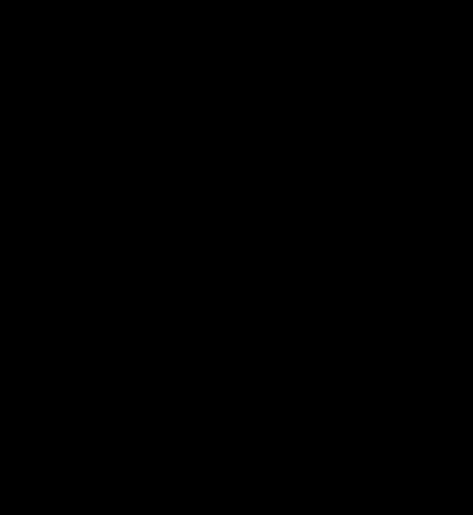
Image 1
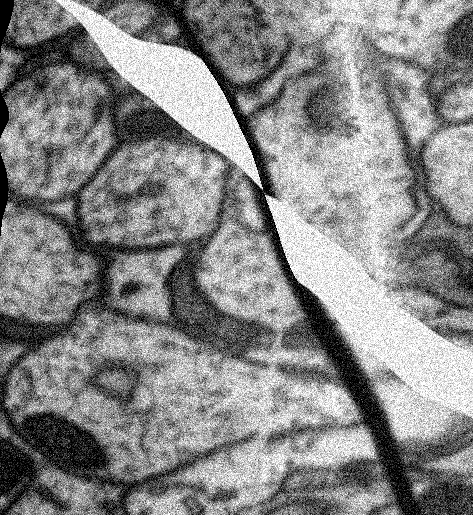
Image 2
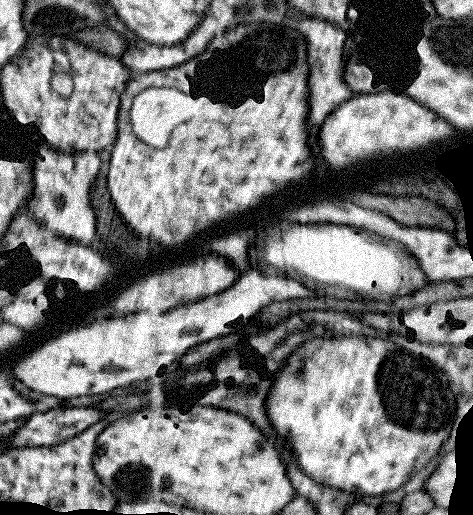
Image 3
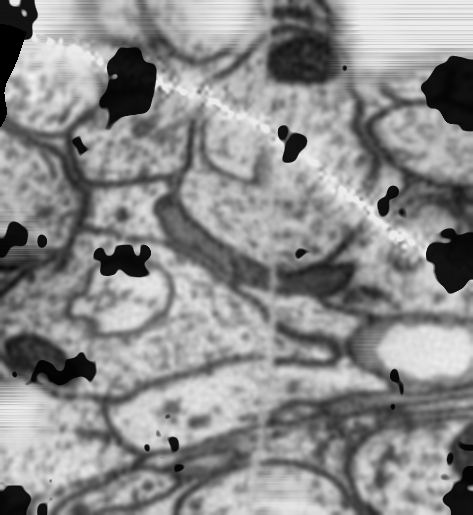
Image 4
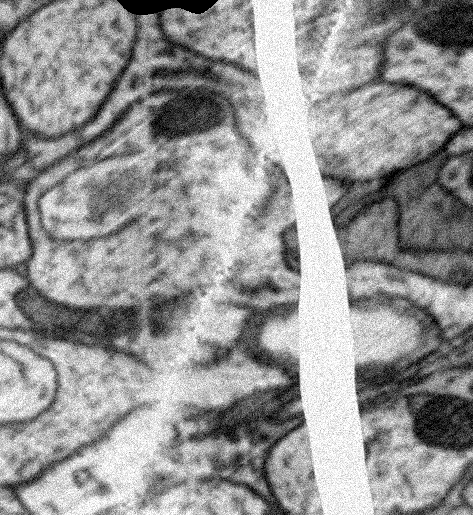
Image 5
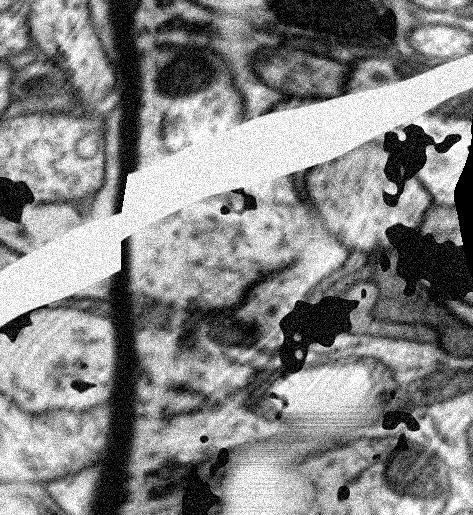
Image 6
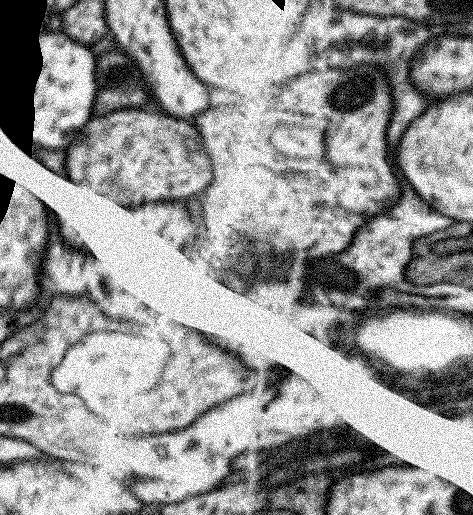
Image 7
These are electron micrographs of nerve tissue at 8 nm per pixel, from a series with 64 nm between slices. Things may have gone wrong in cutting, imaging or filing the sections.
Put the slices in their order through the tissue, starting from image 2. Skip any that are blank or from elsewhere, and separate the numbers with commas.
2, 3, 4, 5, 6, 7

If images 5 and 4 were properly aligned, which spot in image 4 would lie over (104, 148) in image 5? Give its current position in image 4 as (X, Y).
(229, 83)

